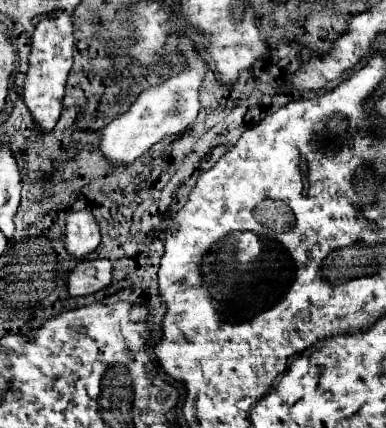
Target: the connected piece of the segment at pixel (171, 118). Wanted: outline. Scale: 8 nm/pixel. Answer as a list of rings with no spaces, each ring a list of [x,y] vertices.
[[[180,36],[178,48],[186,56],[186,64],[188,64],[186,70],[180,72],[178,76],[168,78],[160,86],[150,86],[148,90],[144,90],[126,114],[118,116],[106,128],[102,128],[100,152],[106,158],[106,162],[110,164],[112,170],[132,164],[150,146],[154,146],[162,138],[184,132],[194,122],[194,118],[198,116],[198,110],[200,110],[198,90],[200,90],[200,84],[202,84],[202,78],[204,78],[204,72],[206,72],[206,64],[198,58],[198,52],[188,38]]]

